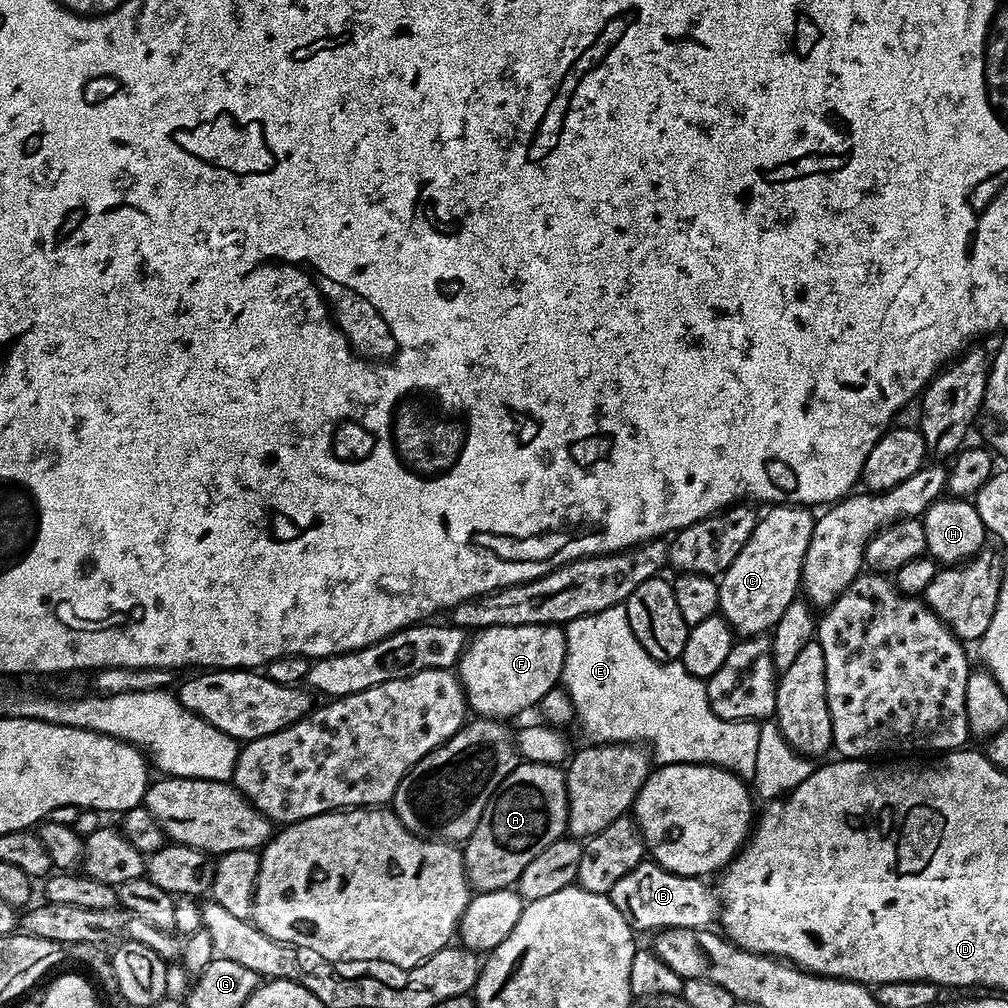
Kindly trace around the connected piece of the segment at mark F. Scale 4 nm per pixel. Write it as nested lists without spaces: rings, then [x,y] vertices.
[[[561,625],[490,626],[479,629],[473,636],[476,637],[473,640],[471,637],[465,643],[458,665],[458,675],[464,688],[464,699],[477,717],[507,721],[507,716],[516,716],[527,708],[535,709],[540,699],[561,683],[566,662],[566,638]]]

